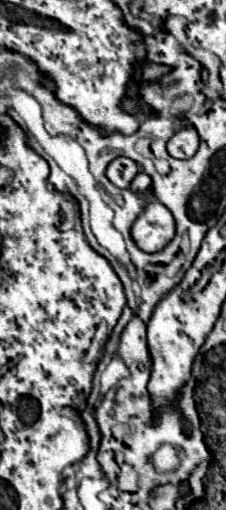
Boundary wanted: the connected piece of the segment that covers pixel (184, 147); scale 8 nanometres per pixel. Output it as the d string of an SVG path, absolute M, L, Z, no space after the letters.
M181 128L175 132L175 136L167 142L167 150L173 158L185 160L191 158L197 152L199 146L199 136L193 128Z

